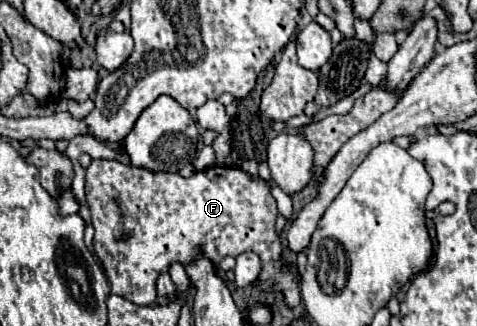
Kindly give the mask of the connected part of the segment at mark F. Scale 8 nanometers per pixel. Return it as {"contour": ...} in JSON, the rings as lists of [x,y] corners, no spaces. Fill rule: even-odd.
{"contour":[[[93,160],[87,168],[85,196],[95,226],[95,252],[103,260],[113,294],[137,306],[149,306],[157,296],[159,274],[167,272],[173,262],[189,266],[203,254],[217,268],[227,254],[255,252],[261,256],[259,290],[281,292],[289,308],[299,306],[297,274],[291,270],[283,274],[283,246],[275,232],[277,202],[267,180],[253,180],[239,166],[209,166],[183,178],[125,166],[117,160]],[[125,234],[129,238],[121,238]]]}

